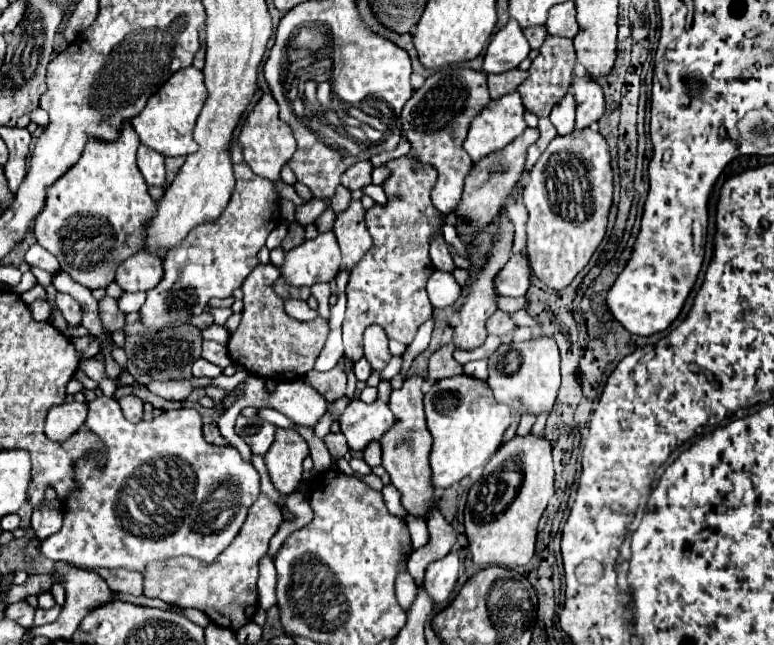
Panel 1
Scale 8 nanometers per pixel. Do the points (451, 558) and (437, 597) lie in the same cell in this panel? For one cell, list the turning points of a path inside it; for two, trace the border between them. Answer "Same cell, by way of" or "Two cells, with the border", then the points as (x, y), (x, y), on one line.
Same cell, by way of (438, 590)

